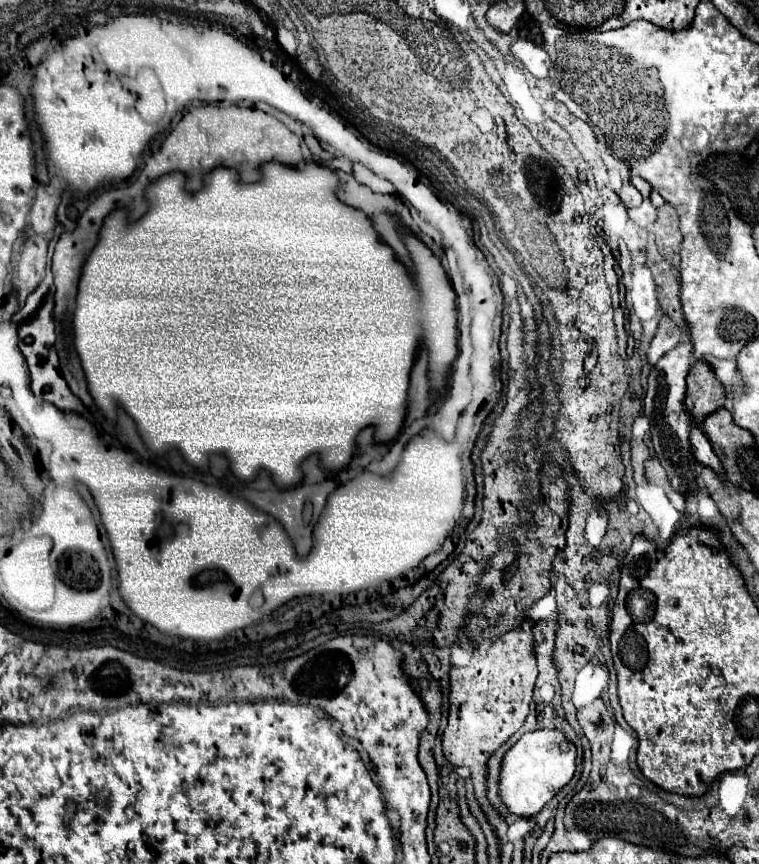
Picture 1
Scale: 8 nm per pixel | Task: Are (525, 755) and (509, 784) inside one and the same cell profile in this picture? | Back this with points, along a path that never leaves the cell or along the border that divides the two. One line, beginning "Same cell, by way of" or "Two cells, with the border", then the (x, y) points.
Same cell, by way of (524, 770)

